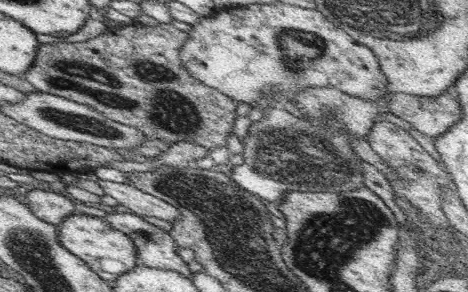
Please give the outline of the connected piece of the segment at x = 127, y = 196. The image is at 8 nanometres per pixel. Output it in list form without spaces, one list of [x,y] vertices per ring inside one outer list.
[[[98,180],[97,183],[106,195],[114,197],[120,203],[122,210],[131,211],[136,216],[151,216],[171,223],[180,218],[177,207],[170,205],[162,198],[140,191],[130,183],[117,183],[108,180]]]

